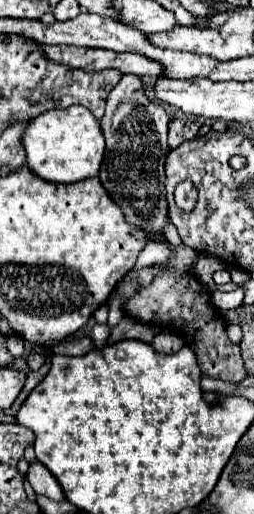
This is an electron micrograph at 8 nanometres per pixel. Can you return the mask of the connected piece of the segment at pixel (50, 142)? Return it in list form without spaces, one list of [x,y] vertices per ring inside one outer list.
[[[82,105],[50,109],[48,113],[32,119],[22,137],[22,145],[28,157],[26,167],[30,167],[38,177],[54,183],[76,183],[80,179],[98,175],[106,151],[106,141],[98,119],[92,117],[92,113]]]

